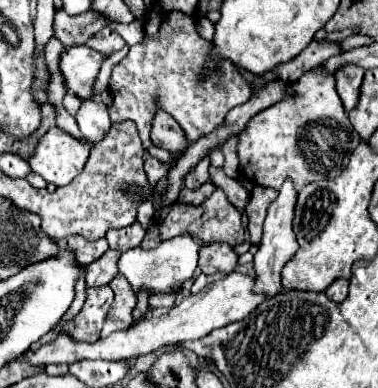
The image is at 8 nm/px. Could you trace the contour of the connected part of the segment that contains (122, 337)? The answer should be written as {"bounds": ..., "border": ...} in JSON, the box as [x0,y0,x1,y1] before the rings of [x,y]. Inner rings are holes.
{"bounds":[19,272,265,366],"border":[[[231,272],[223,280],[217,280],[217,282],[209,284],[209,286],[205,286],[199,294],[179,300],[171,308],[171,312],[161,316],[161,318],[139,320],[129,330],[111,334],[105,340],[97,340],[93,344],[77,342],[71,336],[61,334],[57,340],[41,346],[37,352],[29,350],[27,354],[23,354],[25,358],[21,356],[19,360],[27,360],[27,362],[37,366],[37,364],[73,364],[73,362],[85,360],[85,358],[87,360],[121,360],[121,358],[149,354],[149,352],[159,350],[163,346],[179,344],[183,340],[201,338],[201,336],[209,334],[215,328],[223,328],[223,326],[227,326],[231,322],[247,318],[247,314],[251,314],[265,300],[263,294],[253,292],[253,290],[255,290],[255,276],[241,274],[241,272]]]}

